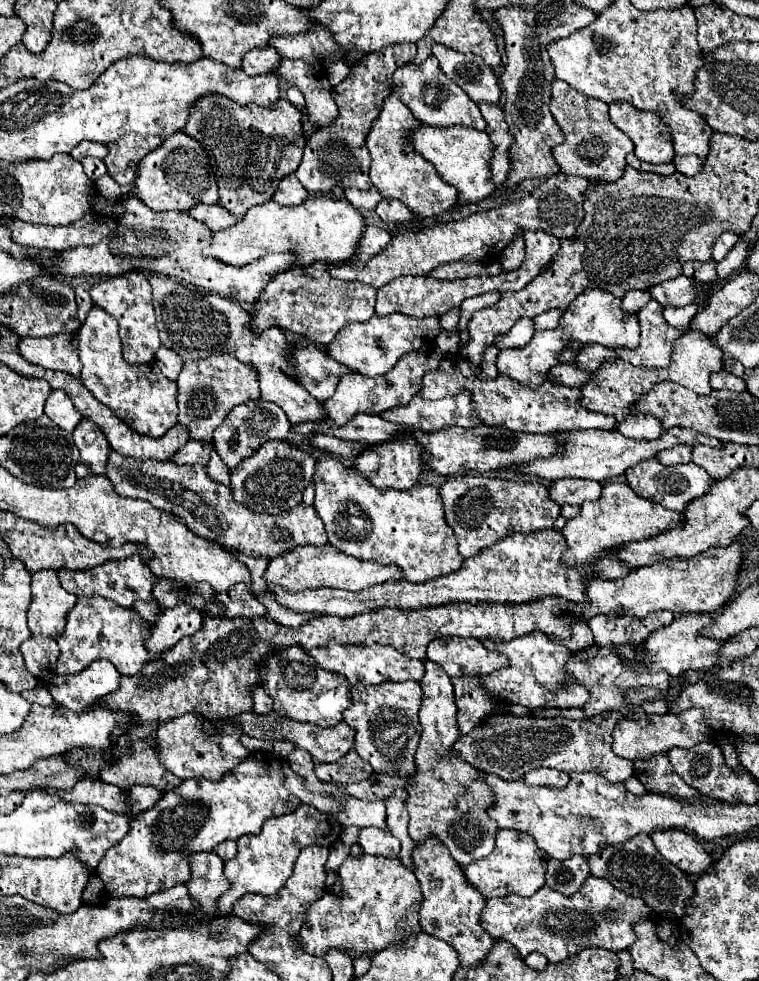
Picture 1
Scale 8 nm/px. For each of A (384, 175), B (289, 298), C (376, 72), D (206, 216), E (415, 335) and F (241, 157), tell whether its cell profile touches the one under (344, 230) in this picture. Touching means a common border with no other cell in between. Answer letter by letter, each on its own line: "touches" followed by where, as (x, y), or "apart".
A: apart
B: touches (312, 263)
C: touches (320, 193)
D: touches (226, 227)
E: apart
F: touches (253, 206)

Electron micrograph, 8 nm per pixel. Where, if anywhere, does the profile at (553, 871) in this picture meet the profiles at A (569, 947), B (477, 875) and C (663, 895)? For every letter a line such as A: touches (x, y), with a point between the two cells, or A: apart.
A: touches (564, 893)
B: touches (545, 872)
C: touches (588, 866)

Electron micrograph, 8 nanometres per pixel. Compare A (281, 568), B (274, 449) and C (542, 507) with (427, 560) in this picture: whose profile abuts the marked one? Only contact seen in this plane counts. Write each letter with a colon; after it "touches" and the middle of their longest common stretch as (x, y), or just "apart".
A: touches (366, 559)
B: touches (314, 469)
C: touches (450, 525)

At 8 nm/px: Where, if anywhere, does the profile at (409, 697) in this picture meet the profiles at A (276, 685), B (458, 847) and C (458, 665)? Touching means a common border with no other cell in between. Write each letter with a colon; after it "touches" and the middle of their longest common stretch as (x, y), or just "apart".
A: touches (349, 706)
B: touches (420, 729)
C: apart

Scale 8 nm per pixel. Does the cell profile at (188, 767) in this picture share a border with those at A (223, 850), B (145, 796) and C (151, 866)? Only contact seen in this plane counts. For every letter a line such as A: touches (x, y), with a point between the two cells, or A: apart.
A: apart
B: apart
C: touches (216, 780)

